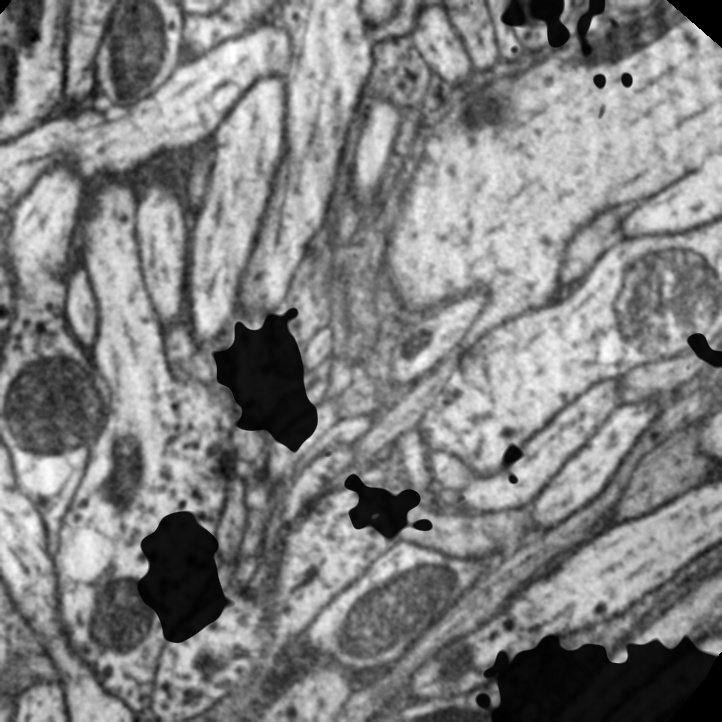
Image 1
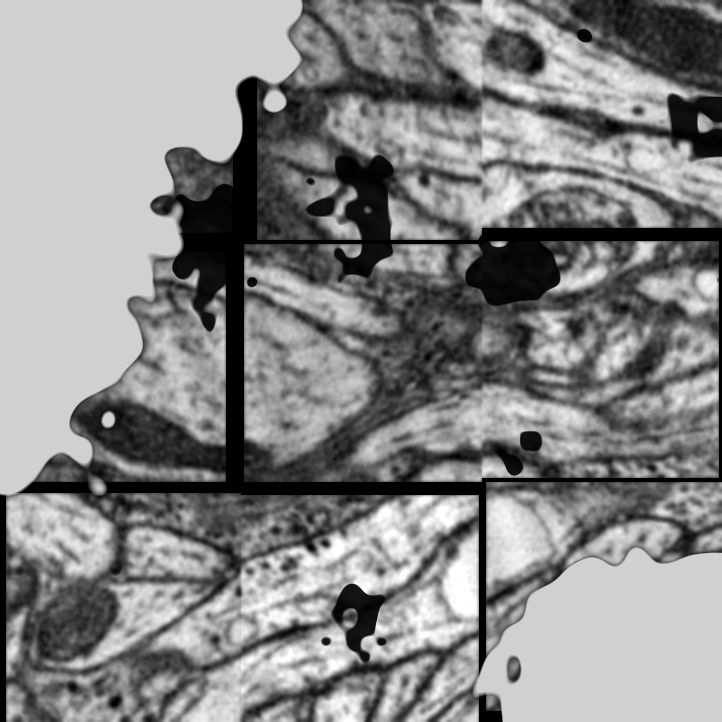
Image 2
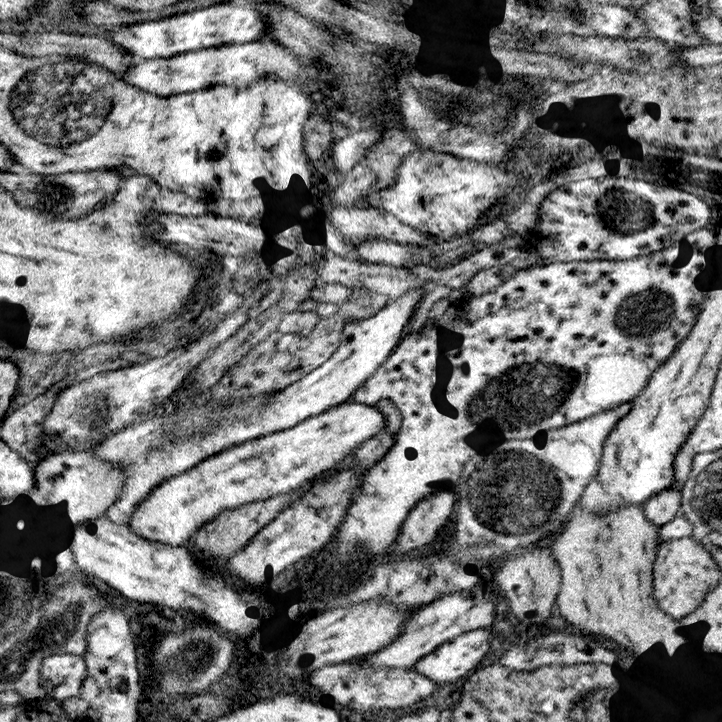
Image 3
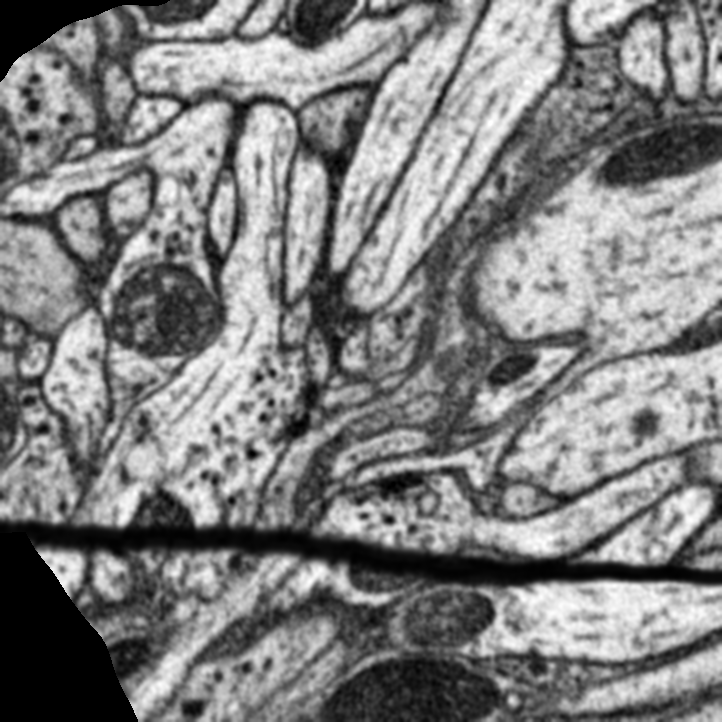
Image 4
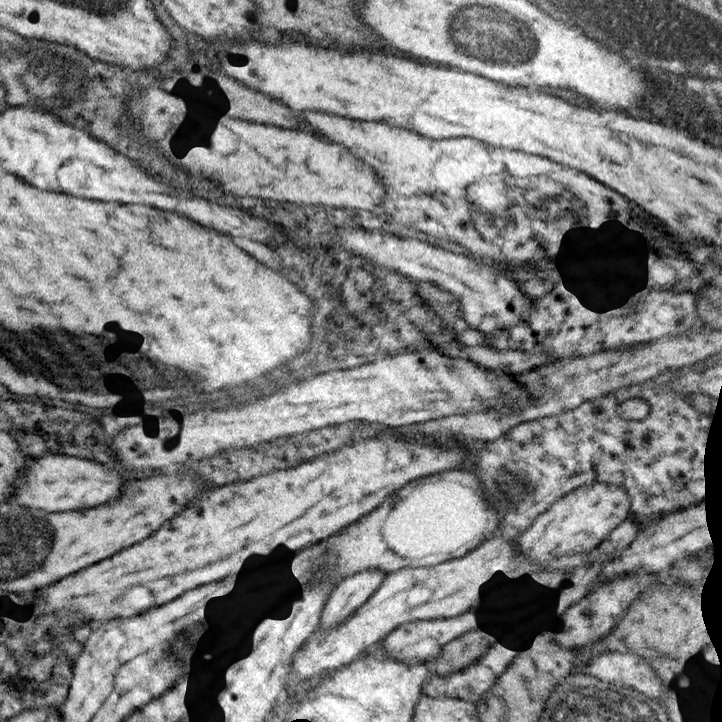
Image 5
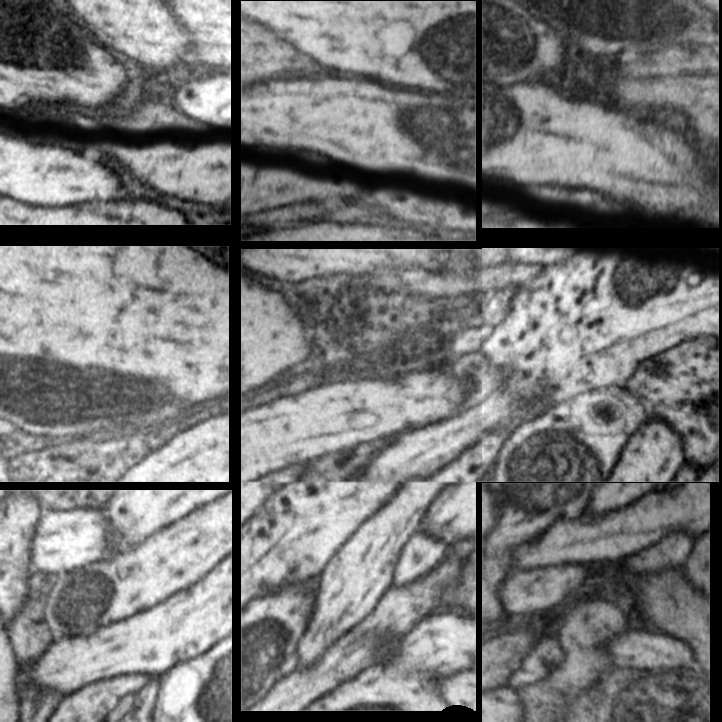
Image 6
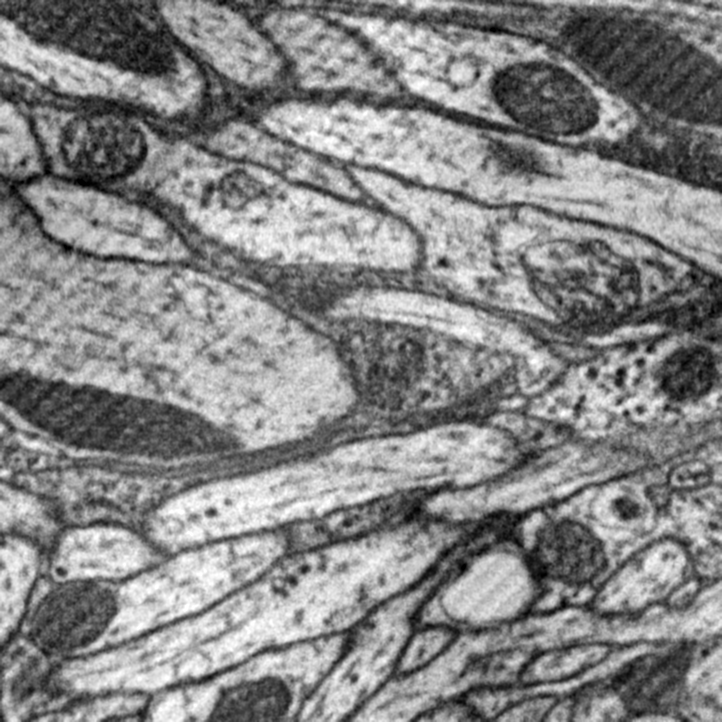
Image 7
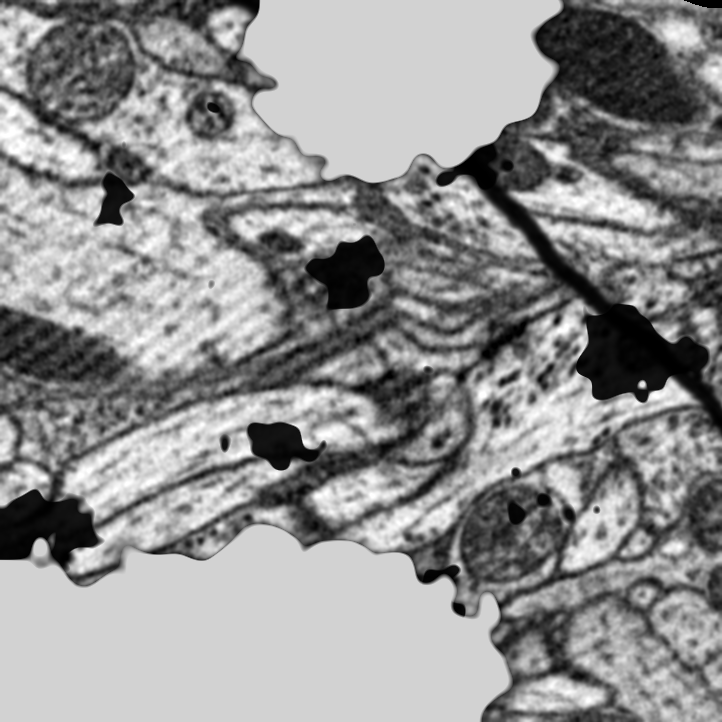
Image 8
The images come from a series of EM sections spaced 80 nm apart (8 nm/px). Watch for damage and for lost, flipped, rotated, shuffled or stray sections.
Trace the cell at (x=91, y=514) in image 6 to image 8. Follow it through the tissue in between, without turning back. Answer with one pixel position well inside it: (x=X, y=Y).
(x=3, y=500)

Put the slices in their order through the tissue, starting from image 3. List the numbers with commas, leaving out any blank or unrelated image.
3, 1, 4, 8, 6, 7, 5, 2

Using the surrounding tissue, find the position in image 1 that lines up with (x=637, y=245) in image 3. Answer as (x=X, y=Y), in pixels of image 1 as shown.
(x=180, y=650)

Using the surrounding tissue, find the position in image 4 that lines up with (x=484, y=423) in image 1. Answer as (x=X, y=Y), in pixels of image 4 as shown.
(x=570, y=455)

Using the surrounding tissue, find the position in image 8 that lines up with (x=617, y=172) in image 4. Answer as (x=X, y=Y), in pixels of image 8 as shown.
(x=74, y=354)

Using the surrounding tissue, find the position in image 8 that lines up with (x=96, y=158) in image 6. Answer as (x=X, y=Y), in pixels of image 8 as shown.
(x=112, y=141)

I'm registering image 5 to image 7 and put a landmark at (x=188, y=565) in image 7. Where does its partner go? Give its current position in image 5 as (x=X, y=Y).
(x=130, y=497)

